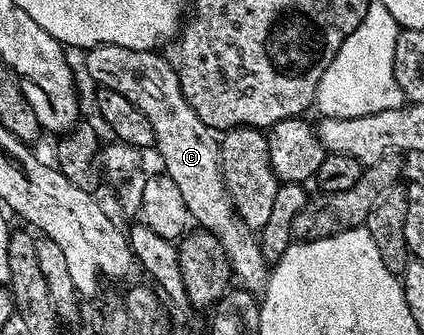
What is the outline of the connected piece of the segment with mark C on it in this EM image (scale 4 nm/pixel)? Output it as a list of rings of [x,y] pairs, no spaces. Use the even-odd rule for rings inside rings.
[[[103,44],[100,48],[92,48],[84,56],[87,76],[99,88],[108,88],[117,90],[117,94],[129,98],[145,118],[149,118],[149,126],[153,126],[155,134],[155,144],[159,148],[159,156],[163,159],[162,171],[173,182],[177,182],[177,190],[181,190],[181,198],[185,198],[188,217],[195,220],[204,231],[212,232],[221,242],[225,250],[227,260],[231,263],[232,273],[244,280],[246,287],[251,290],[259,290],[264,287],[265,281],[269,275],[269,261],[263,256],[263,251],[259,248],[259,242],[256,233],[247,225],[247,222],[237,213],[229,197],[225,195],[223,187],[223,171],[219,168],[219,140],[216,133],[185,102],[185,94],[181,94],[181,82],[177,82],[177,74],[173,70],[170,60],[166,55],[158,51],[138,52],[129,50],[125,46],[113,46],[112,44]]]

